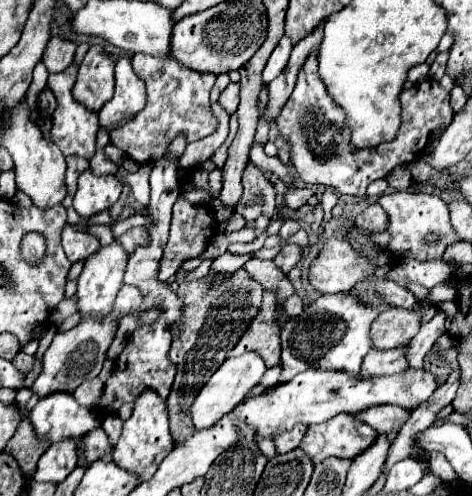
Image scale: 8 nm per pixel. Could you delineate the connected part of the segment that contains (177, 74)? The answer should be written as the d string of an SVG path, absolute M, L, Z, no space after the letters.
M135 54L132 58L135 73L147 86L147 104L125 124L111 130L111 144L121 148L129 158L137 162L153 162L179 134L187 138L187 144L205 138L215 130L215 118L209 108L209 92L215 84L215 74L201 74L181 66L177 60L161 60L147 54Z

